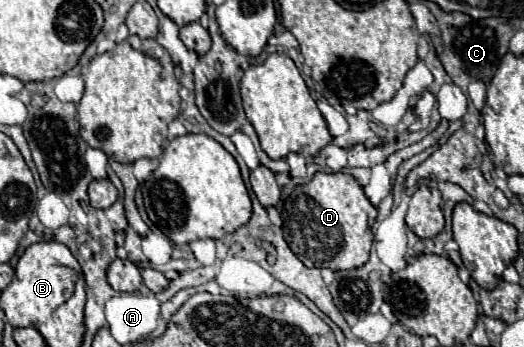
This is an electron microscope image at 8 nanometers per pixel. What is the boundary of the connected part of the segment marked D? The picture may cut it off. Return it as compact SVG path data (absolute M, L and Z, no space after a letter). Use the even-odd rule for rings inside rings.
M317 172L311 182L299 184L283 202L281 218L289 248L309 268L351 270L369 260L373 240L371 226L377 218L377 208L351 174Z

